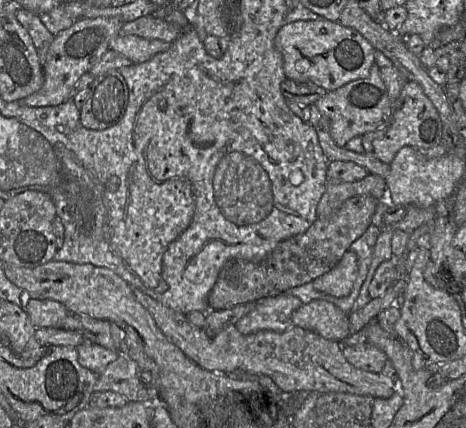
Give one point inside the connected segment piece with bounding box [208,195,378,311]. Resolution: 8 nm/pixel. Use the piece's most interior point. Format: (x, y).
(298, 260)

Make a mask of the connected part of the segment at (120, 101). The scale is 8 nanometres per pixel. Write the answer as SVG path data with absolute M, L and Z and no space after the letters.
M119 70L95 77L89 96L81 109L80 123L88 129L103 130L122 117L128 100L128 87Z

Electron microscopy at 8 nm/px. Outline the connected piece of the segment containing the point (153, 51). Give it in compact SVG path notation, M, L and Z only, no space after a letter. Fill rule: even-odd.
M119 33L109 44L109 49L127 57L133 64L150 60L158 53L168 50L170 42L156 39L146 39L137 35Z

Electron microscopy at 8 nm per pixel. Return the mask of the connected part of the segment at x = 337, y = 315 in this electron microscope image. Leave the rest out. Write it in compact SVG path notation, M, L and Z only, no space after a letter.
M314 300L301 305L293 312L292 322L294 326L338 342L343 341L351 334L349 313L343 312L334 304L324 300Z

